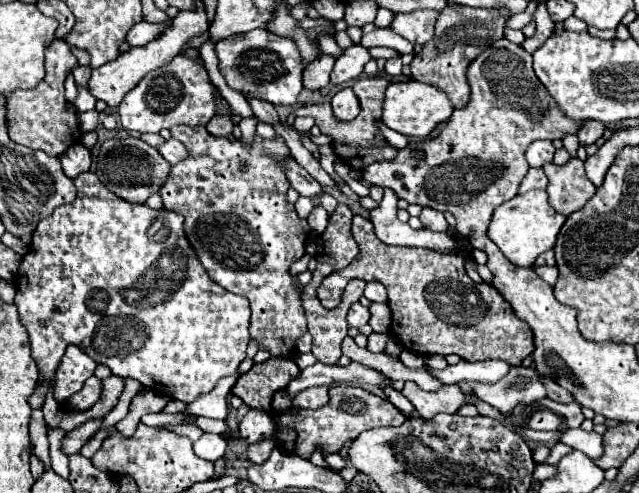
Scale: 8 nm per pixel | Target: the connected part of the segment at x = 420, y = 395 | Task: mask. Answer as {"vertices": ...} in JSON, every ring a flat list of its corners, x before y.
{"vertices":[[407,381,401,393,413,403,423,419,431,419,437,413,457,413,457,409,463,405,463,393,457,385,445,385,435,393,427,393,415,383]]}

